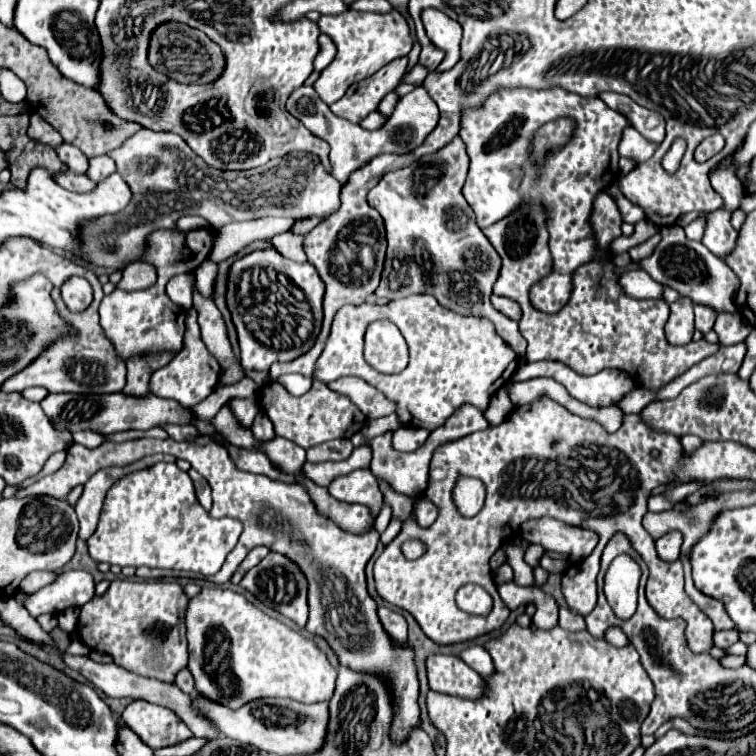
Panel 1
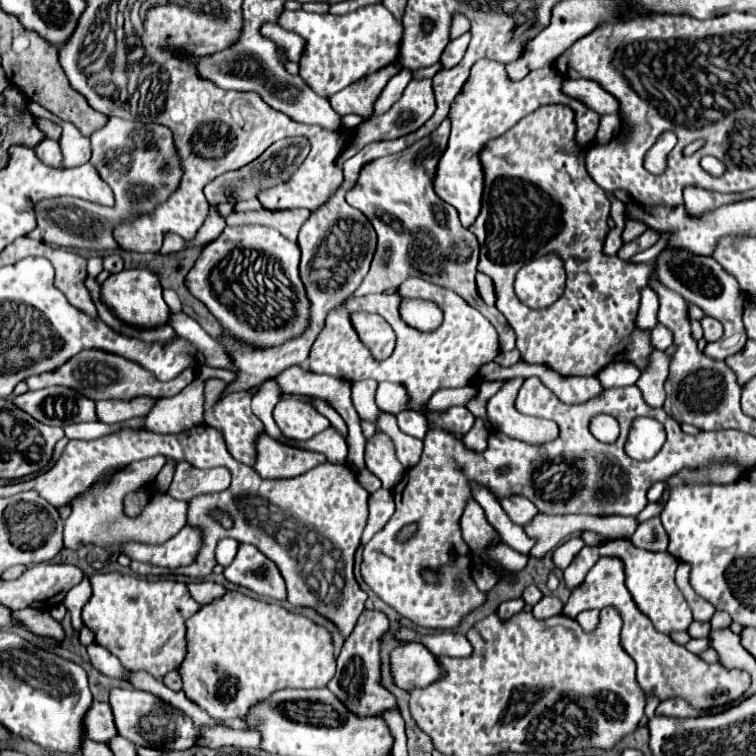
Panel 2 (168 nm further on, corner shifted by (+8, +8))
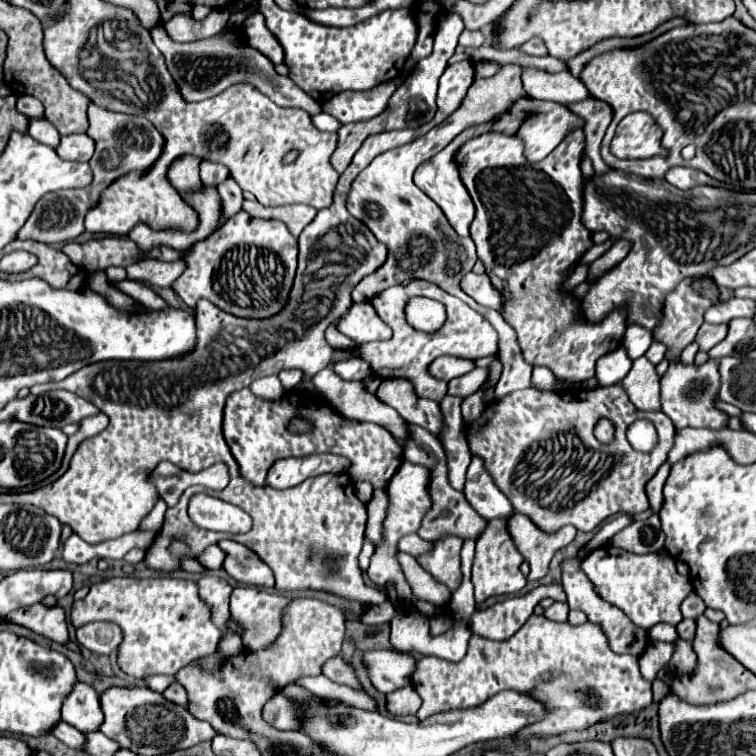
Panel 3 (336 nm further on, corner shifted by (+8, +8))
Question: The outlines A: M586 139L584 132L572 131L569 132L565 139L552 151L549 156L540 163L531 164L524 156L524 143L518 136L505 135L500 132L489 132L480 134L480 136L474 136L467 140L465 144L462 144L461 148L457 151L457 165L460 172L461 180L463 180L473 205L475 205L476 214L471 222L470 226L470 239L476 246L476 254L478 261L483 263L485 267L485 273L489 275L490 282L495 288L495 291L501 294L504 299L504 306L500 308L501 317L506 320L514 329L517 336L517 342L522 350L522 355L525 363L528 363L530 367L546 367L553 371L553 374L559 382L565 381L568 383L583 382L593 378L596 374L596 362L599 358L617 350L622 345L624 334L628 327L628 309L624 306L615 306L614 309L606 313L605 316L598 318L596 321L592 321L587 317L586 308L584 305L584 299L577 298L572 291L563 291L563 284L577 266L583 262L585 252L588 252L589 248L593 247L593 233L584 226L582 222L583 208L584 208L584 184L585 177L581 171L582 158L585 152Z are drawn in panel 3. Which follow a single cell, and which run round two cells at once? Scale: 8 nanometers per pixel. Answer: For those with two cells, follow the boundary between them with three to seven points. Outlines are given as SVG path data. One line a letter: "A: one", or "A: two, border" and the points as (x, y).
A: one

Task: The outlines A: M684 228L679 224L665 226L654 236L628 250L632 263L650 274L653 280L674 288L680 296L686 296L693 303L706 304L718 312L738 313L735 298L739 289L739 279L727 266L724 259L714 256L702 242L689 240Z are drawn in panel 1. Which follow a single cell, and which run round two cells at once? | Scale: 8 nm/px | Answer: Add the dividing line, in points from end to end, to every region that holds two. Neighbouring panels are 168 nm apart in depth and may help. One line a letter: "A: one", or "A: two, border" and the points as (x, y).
A: two, border (662, 232), (661, 238), (652, 252), (647, 257), (642, 257), (638, 262)

